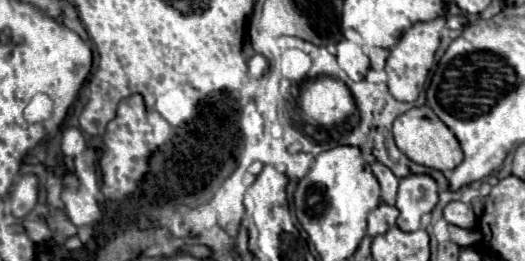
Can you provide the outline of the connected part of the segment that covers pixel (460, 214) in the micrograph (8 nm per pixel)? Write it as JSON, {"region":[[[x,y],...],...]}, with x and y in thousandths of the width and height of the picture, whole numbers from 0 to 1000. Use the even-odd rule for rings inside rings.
{"region":[[[857,774],[846,797],[846,843],[872,866],[872,874],[903,874],[907,866],[907,828],[895,782],[884,774]]]}

